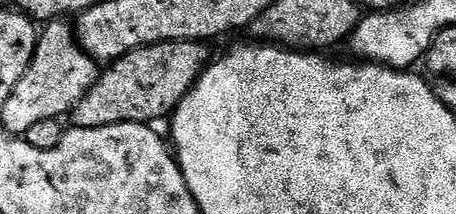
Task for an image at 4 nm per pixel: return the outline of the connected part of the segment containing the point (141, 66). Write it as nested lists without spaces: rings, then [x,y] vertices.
[[[161,42],[128,52],[99,73],[84,100],[70,111],[69,121],[74,121],[71,123],[77,128],[104,128],[125,122],[153,124],[169,119],[210,65],[210,48],[205,42]]]

